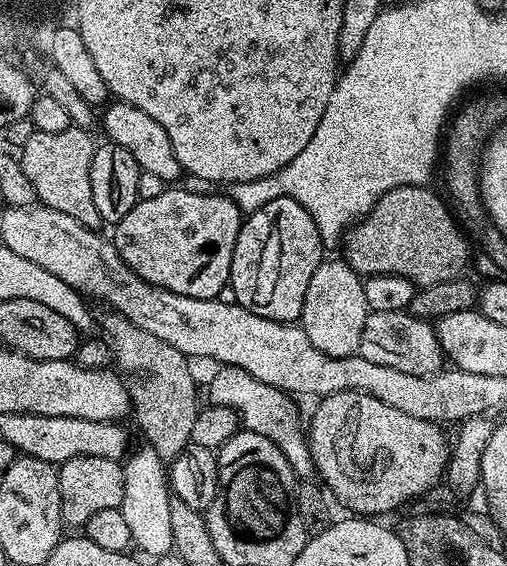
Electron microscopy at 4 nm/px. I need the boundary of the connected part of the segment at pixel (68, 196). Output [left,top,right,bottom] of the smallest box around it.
[20,127,104,231]

